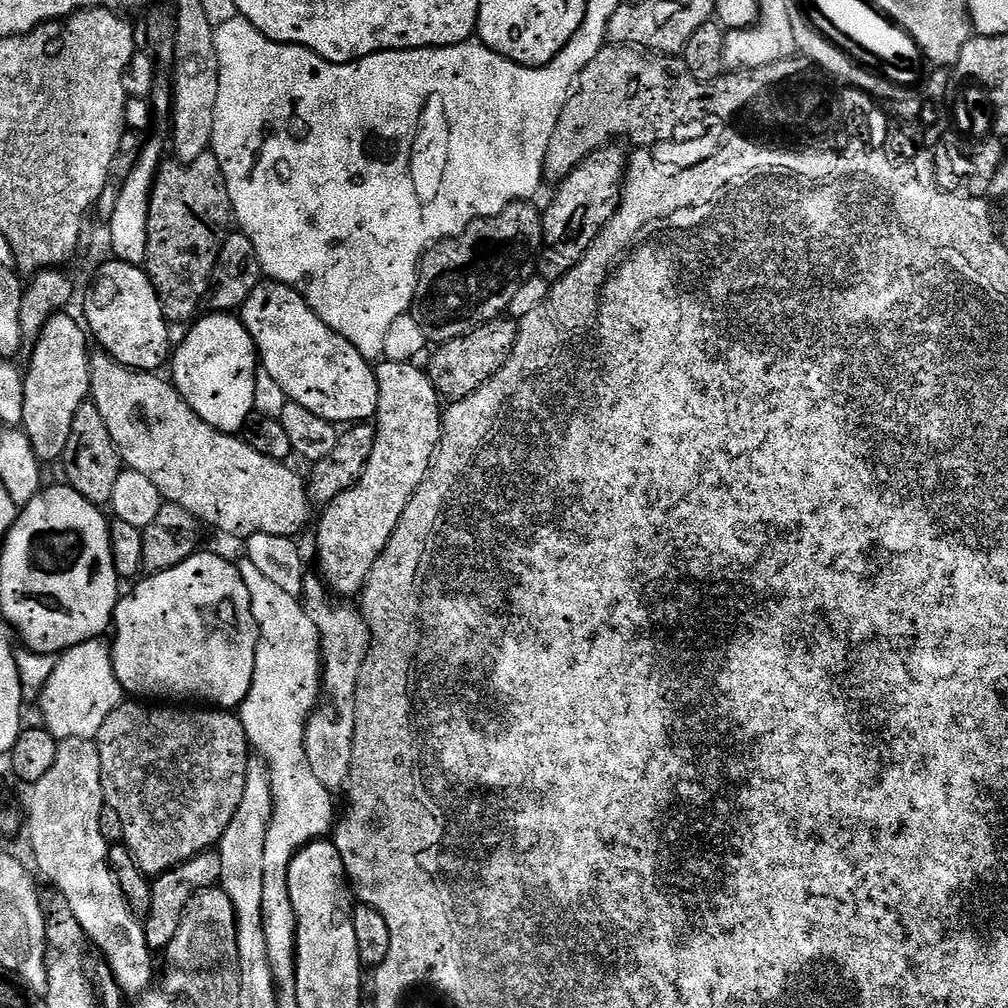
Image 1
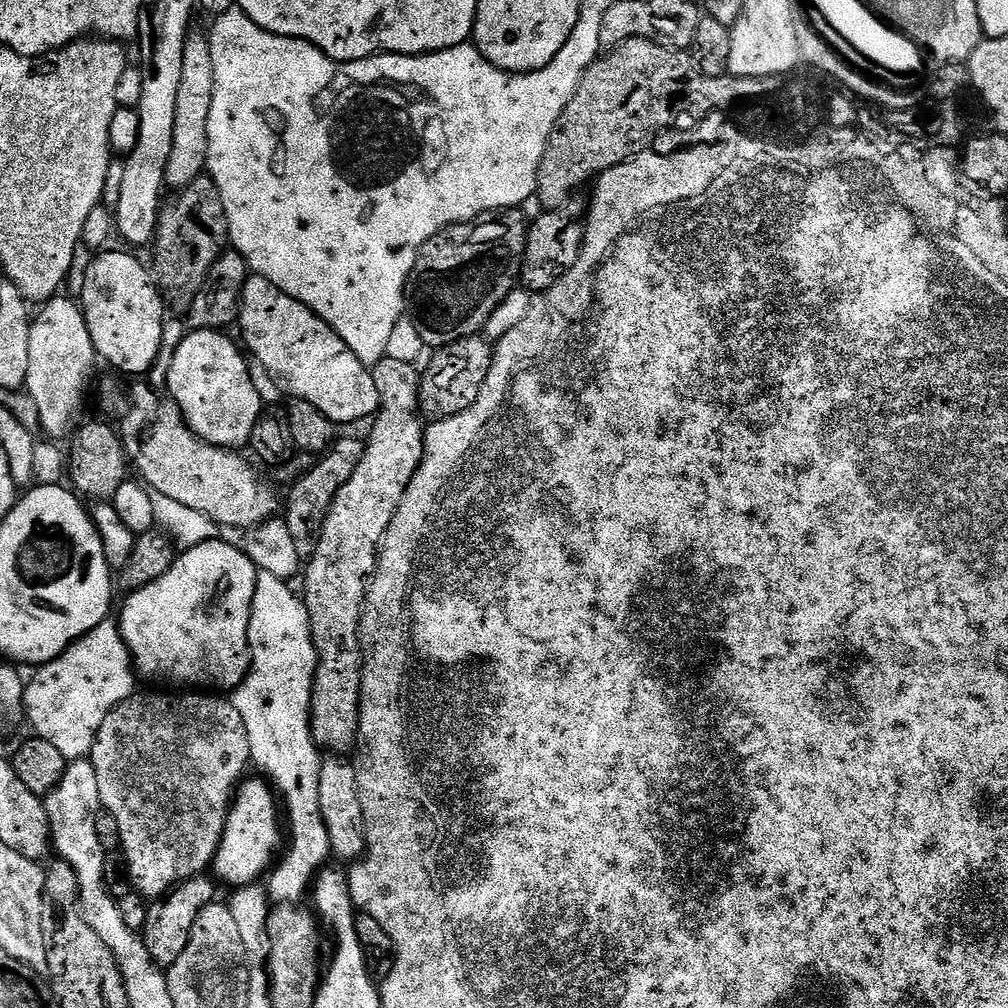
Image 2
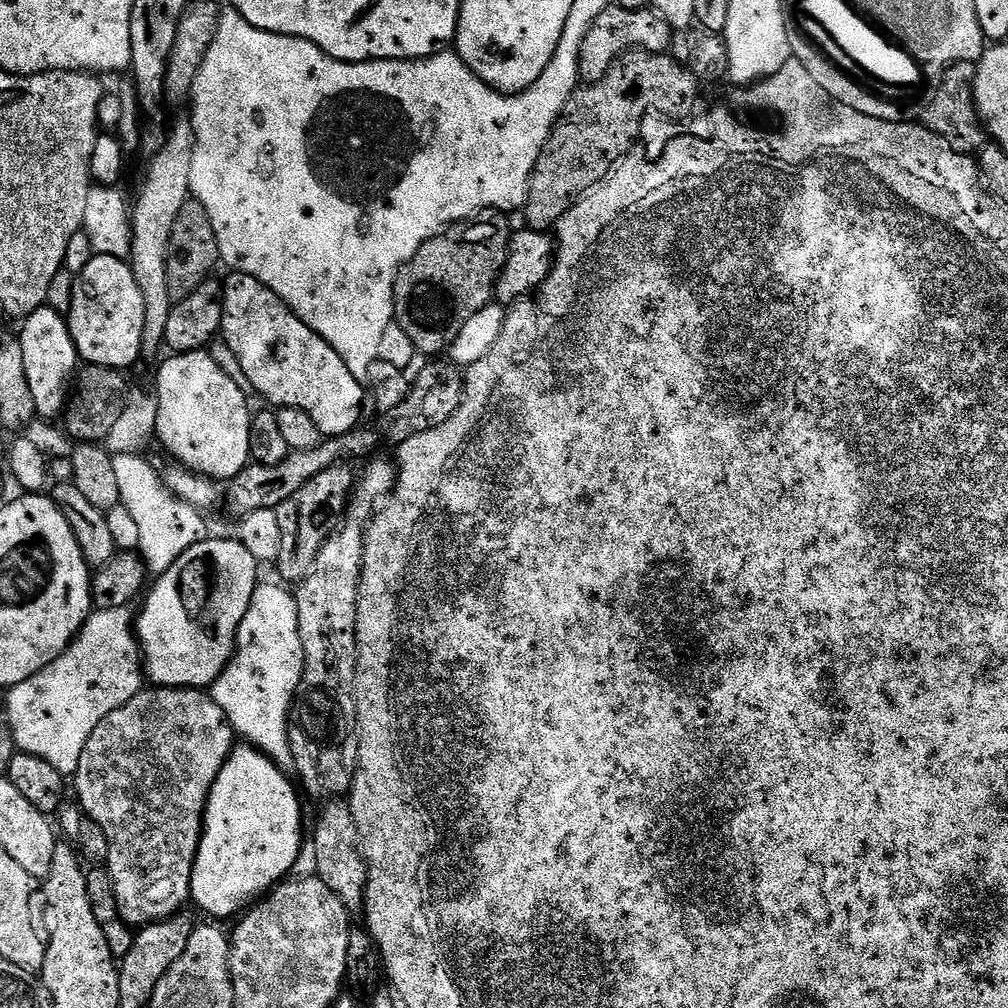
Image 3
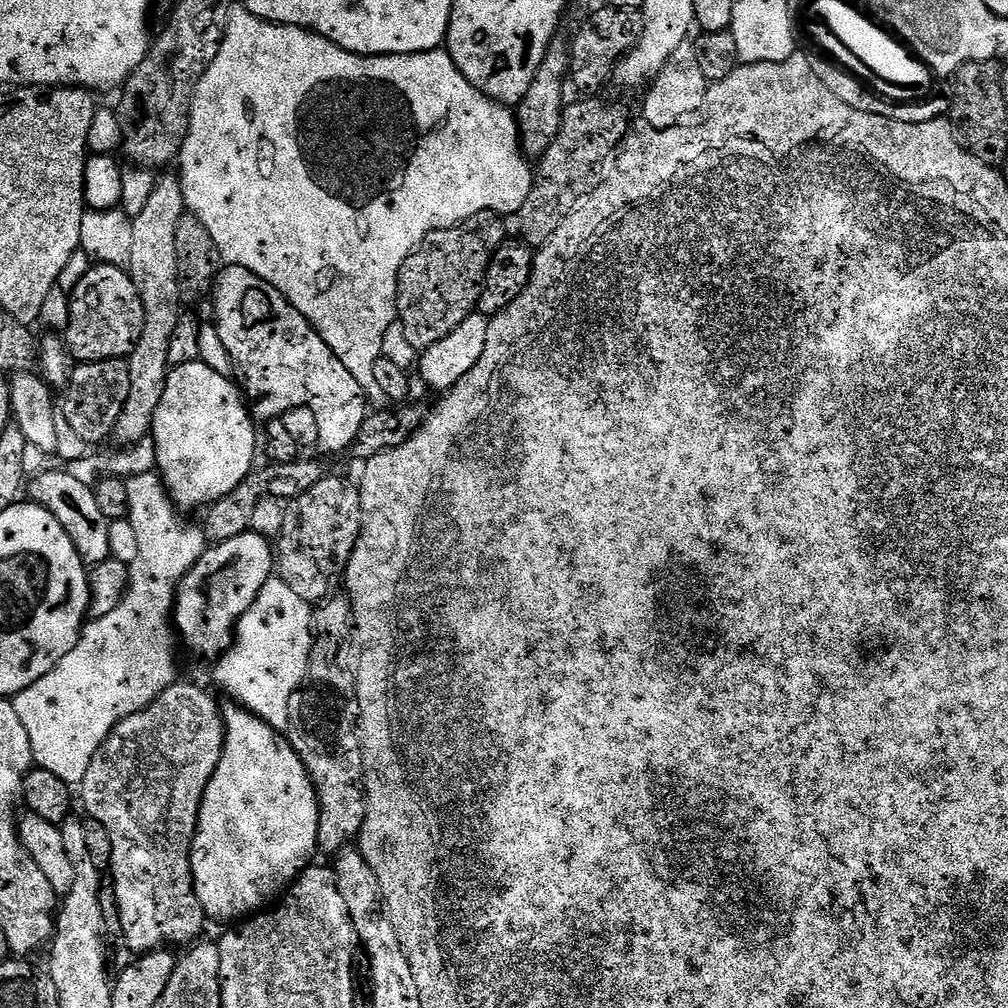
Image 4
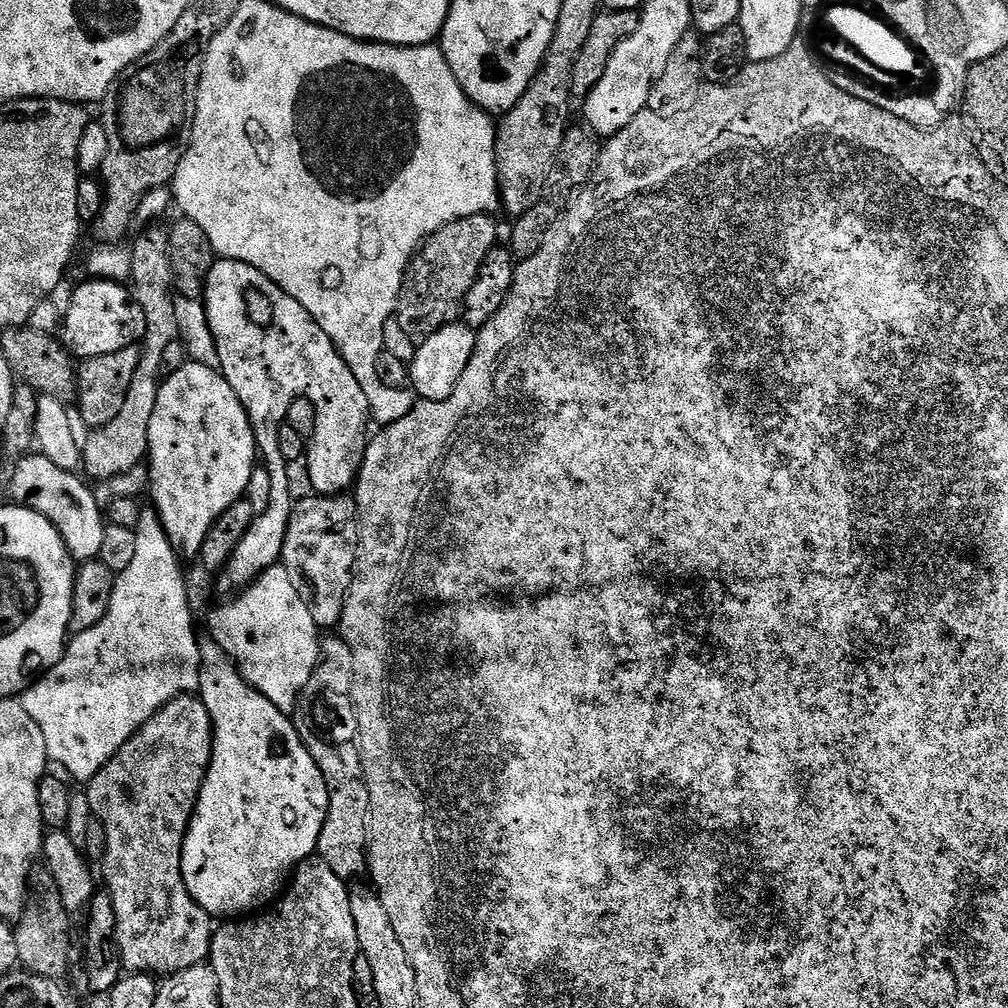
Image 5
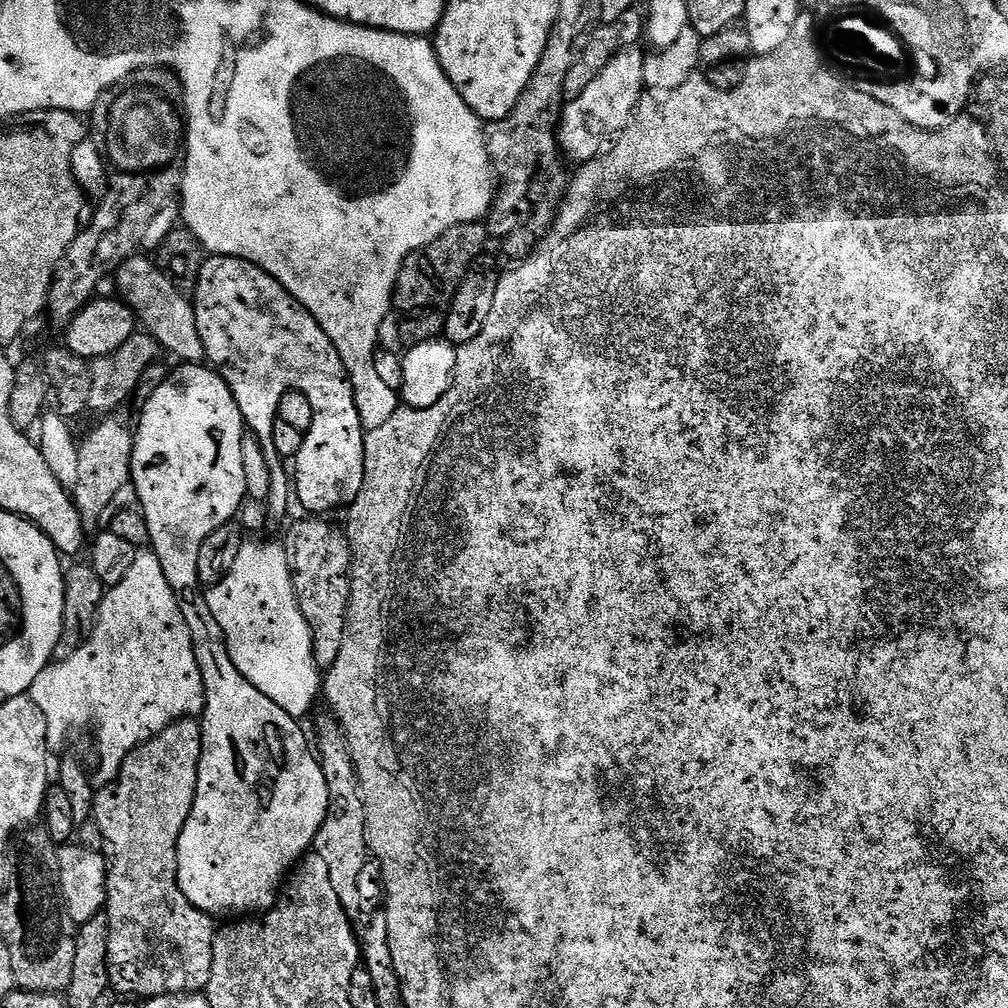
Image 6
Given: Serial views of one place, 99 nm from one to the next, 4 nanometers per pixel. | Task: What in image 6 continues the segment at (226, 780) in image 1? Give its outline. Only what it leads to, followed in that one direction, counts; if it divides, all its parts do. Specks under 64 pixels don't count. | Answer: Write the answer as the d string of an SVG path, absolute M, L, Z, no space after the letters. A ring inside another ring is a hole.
M181 718L173 724L168 724L157 736L152 736L142 742L130 754L126 754L126 762L122 762L122 770L112 779L105 788L95 793L91 819L98 822L98 830L102 830L104 839L104 859L108 862L108 903L106 915L109 922L108 966L111 991L124 998L151 998L154 996L168 996L172 992L203 993L210 982L210 970L214 966L214 938L218 931L213 917L207 916L188 901L186 894L182 894L178 882L178 838L186 826L192 813L194 798L198 790L198 762L202 758L202 730L201 721L196 718Z

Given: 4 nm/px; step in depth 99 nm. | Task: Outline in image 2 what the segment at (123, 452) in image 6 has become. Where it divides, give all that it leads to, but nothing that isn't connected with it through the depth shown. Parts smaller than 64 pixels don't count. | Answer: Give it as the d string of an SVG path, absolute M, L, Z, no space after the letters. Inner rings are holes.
M189 31L186 50L182 53L182 83L178 85L178 110L174 113L174 150L166 166L165 185L171 189L188 188L203 175L208 162L208 127L210 102L214 102L214 58L205 33Z

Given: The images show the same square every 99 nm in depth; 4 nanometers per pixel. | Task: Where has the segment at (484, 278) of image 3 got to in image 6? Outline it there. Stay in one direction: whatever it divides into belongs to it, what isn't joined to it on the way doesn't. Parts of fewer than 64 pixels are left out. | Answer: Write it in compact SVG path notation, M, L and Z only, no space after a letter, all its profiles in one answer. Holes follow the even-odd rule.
M483 223L459 224L446 230L425 248L408 255L396 280L394 293L394 308L401 319L405 346L435 340L443 333L454 294L460 289L464 275L481 259L480 251L487 240L490 240L490 233Z

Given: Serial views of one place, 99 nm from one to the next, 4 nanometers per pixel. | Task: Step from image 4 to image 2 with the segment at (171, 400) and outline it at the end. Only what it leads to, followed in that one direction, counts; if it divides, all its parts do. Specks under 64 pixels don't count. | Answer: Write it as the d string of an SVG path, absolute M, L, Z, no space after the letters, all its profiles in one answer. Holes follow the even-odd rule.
M220 330L189 331L178 346L177 353L174 354L166 392L179 406L180 413L184 415L184 421L195 436L200 436L207 444L212 444L215 448L244 450L249 447L254 426L260 421L262 401L258 398L258 390L254 390L254 382L250 378L245 353L237 341L236 344L228 337L228 334Z

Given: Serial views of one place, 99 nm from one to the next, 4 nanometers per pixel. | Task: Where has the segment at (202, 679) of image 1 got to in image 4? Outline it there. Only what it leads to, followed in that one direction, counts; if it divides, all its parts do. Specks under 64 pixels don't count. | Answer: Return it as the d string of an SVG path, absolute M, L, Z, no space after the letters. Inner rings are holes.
M249 530L238 538L230 538L230 542L222 542L204 549L204 553L198 558L196 565L185 574L176 591L174 628L183 647L185 644L194 655L201 656L204 660L213 659L212 661L225 655L232 647L236 624L242 618L242 614L250 610L264 583L273 579L274 552L272 556L272 548L268 544L271 544L269 537L259 536L257 532Z

